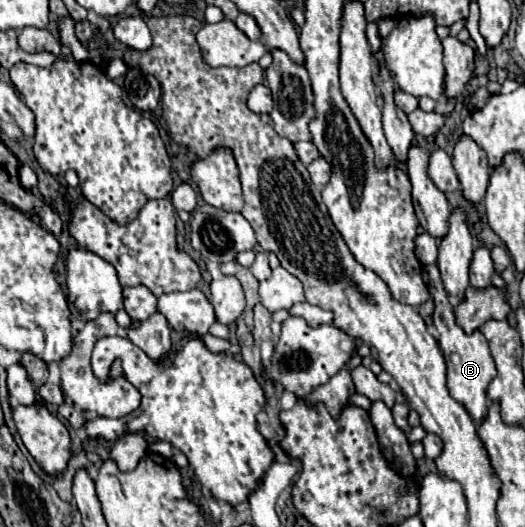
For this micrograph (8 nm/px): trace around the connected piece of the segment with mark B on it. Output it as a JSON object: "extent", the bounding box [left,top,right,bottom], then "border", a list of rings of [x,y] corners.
{"extent":[424,265,496,423],"border":[[[426,265],[424,267],[424,281],[428,285],[428,291],[436,303],[436,309],[434,309],[434,325],[440,333],[438,337],[438,345],[444,353],[444,359],[446,359],[446,367],[448,367],[448,389],[450,389],[450,395],[460,401],[468,413],[480,423],[486,415],[486,409],[488,409],[488,397],[486,397],[486,391],[488,391],[488,383],[494,379],[496,375],[496,365],[494,365],[494,359],[490,355],[490,347],[488,347],[488,341],[484,339],[484,333],[482,331],[474,331],[472,335],[464,333],[464,329],[456,323],[456,315],[454,315],[454,305],[450,301],[450,295],[448,291],[444,291],[444,283],[440,279],[440,271],[436,265]]]}

